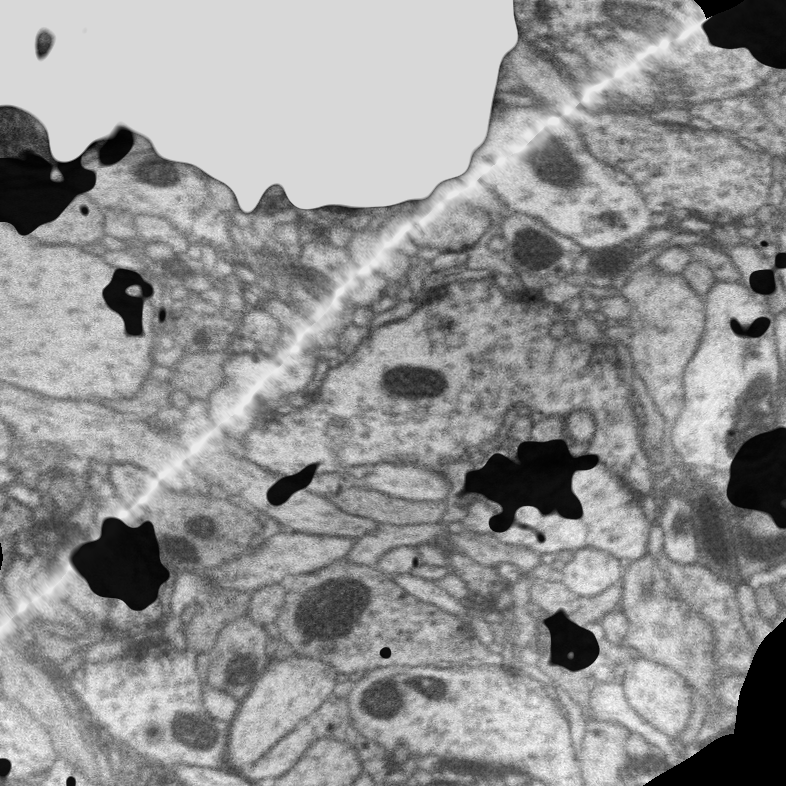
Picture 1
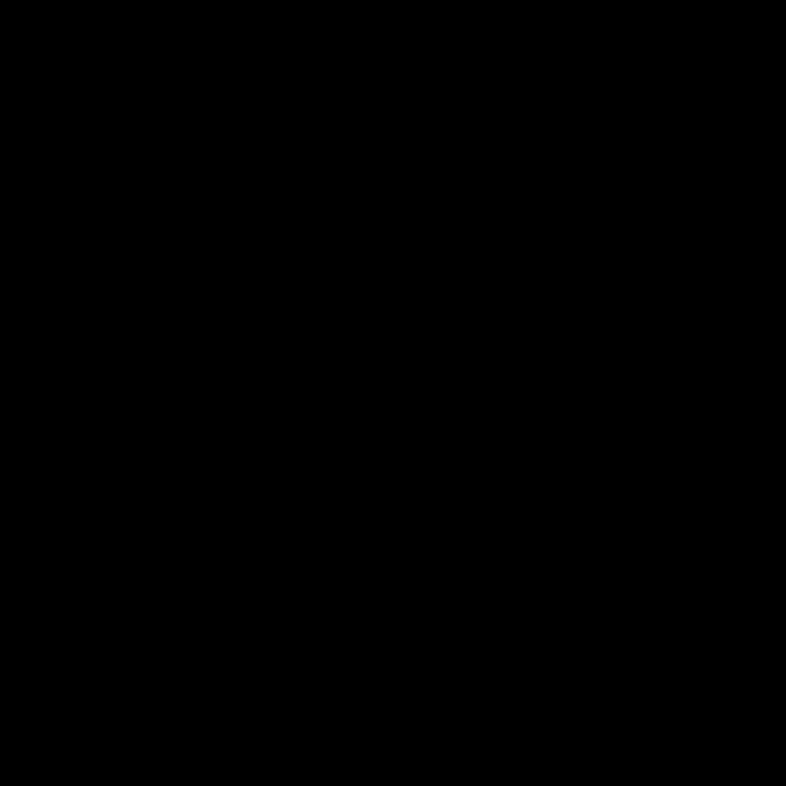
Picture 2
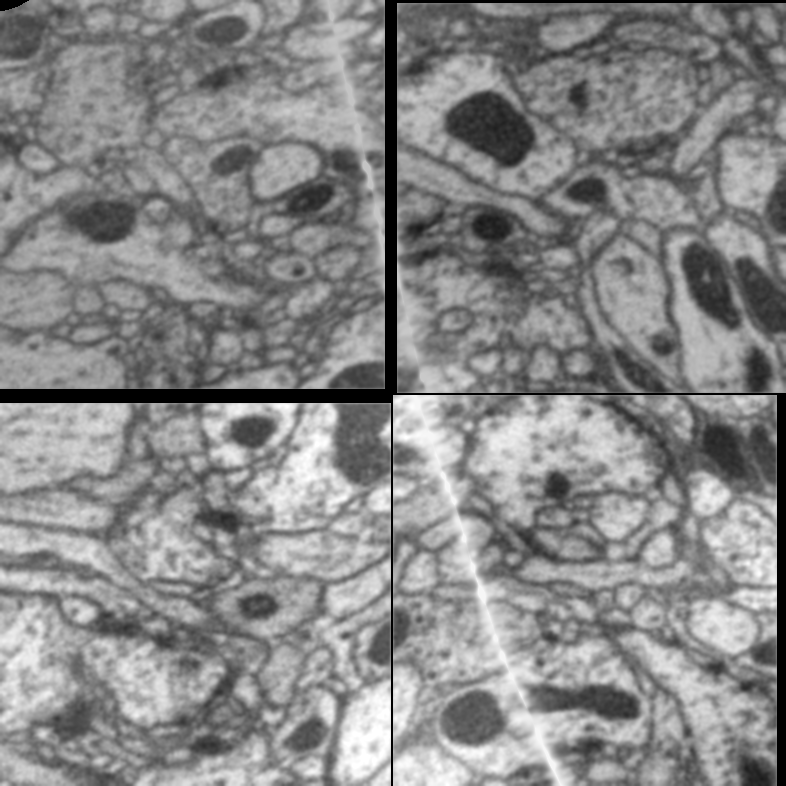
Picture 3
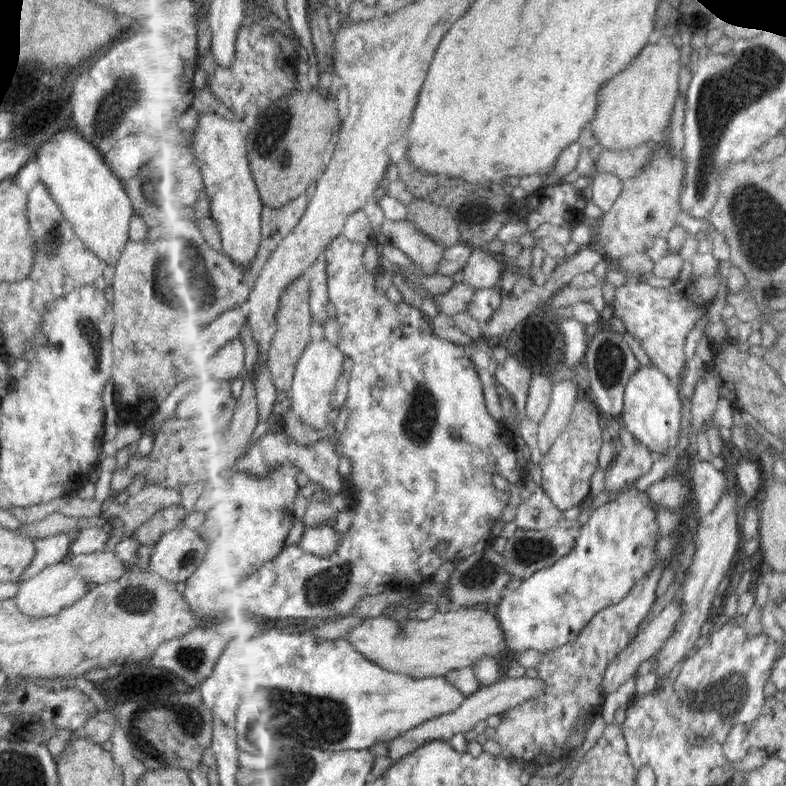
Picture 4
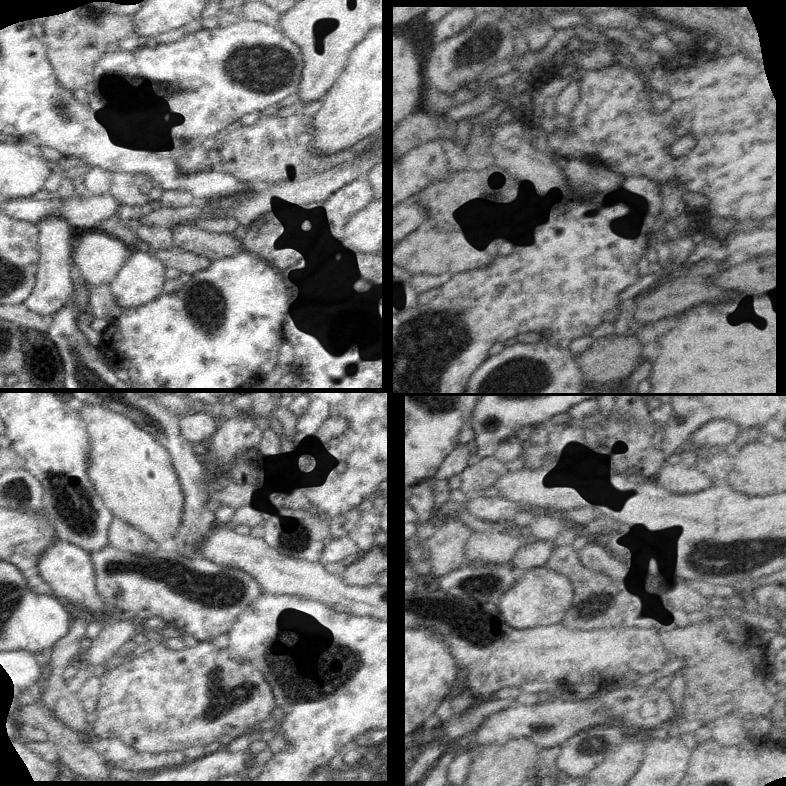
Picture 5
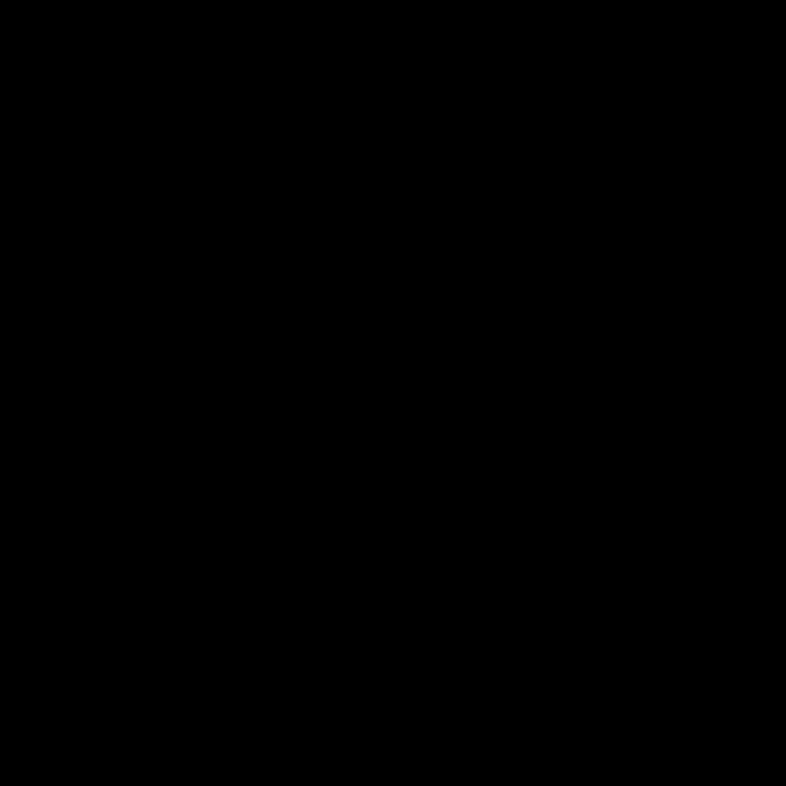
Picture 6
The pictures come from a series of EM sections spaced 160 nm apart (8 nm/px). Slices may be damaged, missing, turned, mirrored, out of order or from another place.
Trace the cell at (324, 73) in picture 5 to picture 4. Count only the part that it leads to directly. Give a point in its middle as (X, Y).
(4, 244)

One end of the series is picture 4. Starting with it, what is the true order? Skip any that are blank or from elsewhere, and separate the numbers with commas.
4, 1, 3, 5

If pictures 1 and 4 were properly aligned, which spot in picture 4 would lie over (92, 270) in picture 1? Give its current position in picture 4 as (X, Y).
(562, 123)

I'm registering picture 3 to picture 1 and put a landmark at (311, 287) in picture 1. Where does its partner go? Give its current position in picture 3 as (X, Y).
(269, 293)

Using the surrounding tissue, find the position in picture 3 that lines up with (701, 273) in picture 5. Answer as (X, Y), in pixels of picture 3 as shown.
(57, 505)

